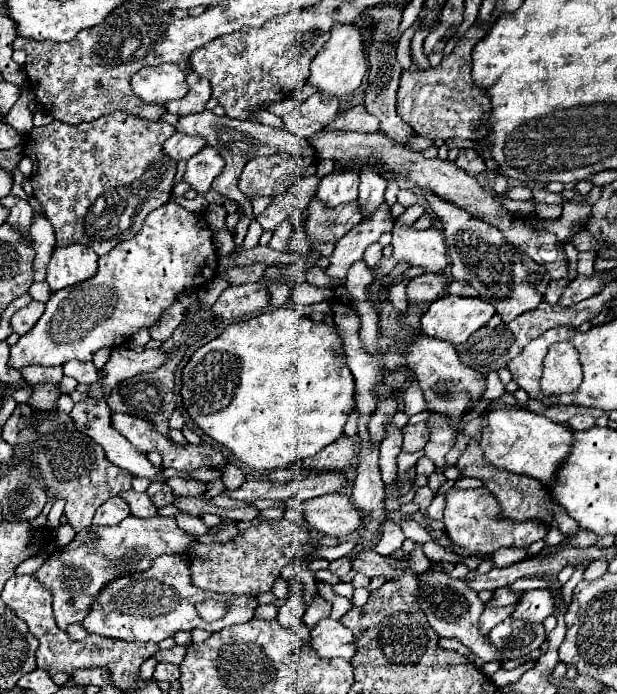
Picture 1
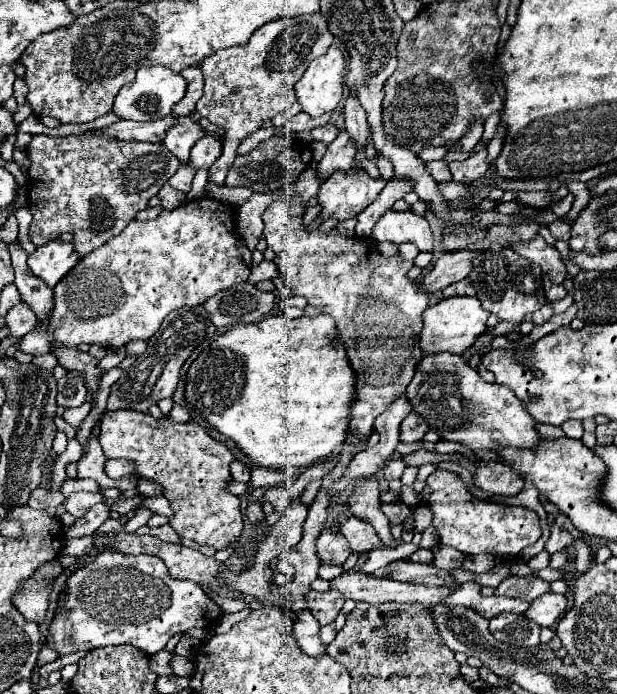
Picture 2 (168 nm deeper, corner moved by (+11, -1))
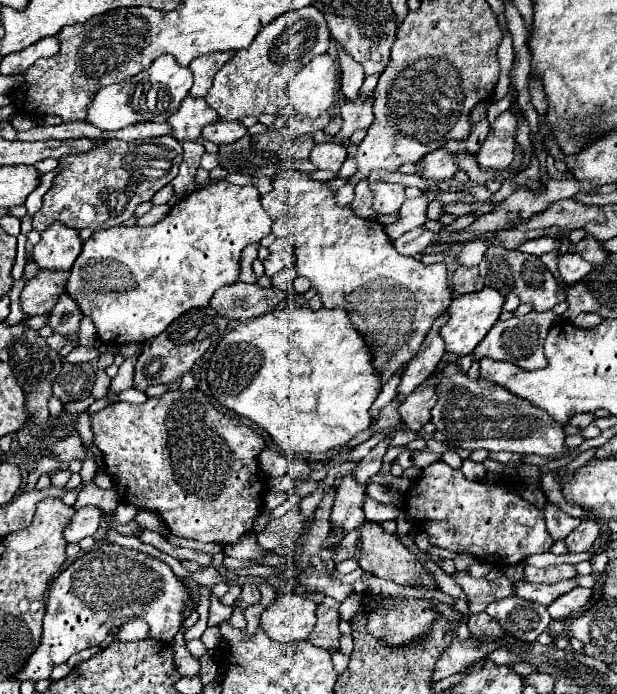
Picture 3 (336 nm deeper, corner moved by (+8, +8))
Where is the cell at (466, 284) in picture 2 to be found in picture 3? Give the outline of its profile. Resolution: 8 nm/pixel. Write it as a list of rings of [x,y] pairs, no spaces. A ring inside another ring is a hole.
[[[458,268],[452,276],[452,288],[456,294],[470,294],[484,288],[478,268]]]

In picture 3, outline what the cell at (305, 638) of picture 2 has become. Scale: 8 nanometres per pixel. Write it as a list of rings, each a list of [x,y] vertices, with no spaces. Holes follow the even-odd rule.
[[[296,592],[280,594],[260,614],[260,630],[276,642],[306,640],[312,624],[316,624],[316,606]]]

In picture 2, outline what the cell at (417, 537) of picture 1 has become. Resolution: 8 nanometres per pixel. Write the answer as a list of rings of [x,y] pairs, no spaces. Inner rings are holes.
[[[369,479],[355,487],[355,491],[349,499],[349,505],[351,505],[351,511],[355,517],[363,519],[373,526],[383,543],[391,543],[389,519],[381,511],[379,495],[381,495],[379,483],[375,479]]]

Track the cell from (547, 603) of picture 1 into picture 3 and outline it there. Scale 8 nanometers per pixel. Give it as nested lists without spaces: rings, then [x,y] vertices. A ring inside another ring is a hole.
[[[574,588],[572,592],[556,598],[556,600],[552,602],[552,606],[548,606],[548,612],[550,612],[550,616],[552,616],[554,620],[562,620],[562,618],[566,620],[566,618],[570,618],[578,608],[582,608],[582,606],[590,600],[590,596],[592,596],[592,590],[588,590],[588,588]]]

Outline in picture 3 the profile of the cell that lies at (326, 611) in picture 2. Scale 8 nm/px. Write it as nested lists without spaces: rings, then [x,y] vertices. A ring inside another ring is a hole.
[[[326,598],[324,604],[316,610],[316,628],[310,632],[308,642],[324,648],[328,652],[336,652],[340,648],[340,614],[338,614],[338,602],[332,598]]]

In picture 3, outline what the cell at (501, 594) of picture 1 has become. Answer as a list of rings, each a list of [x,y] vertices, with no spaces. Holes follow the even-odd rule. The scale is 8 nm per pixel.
[[[560,564],[560,566],[548,566],[548,568],[534,568],[534,566],[526,566],[524,568],[526,580],[528,582],[544,582],[544,584],[554,584],[560,582],[564,578],[574,578],[576,570],[570,564]]]

